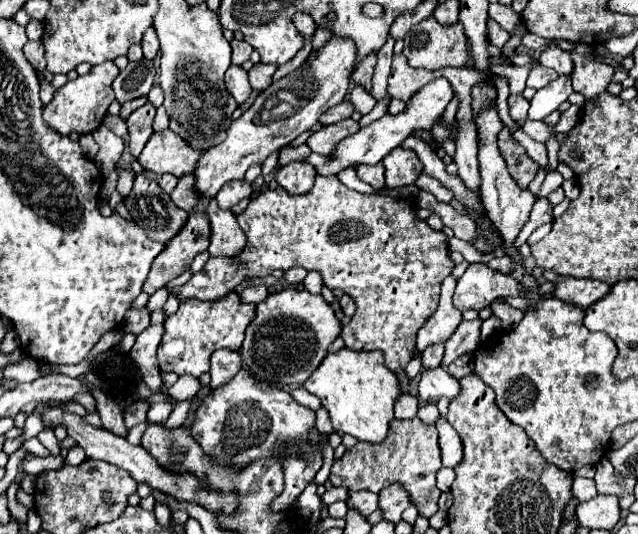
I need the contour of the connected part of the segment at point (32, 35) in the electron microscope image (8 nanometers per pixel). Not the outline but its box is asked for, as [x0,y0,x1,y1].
[26,19,44,41]

